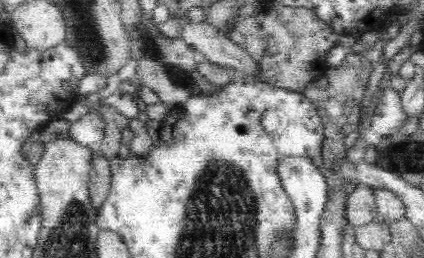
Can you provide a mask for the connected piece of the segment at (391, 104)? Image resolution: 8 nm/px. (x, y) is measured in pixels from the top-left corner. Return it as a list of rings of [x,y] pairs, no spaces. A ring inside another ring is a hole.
[[[388,87],[378,101],[371,119],[372,129],[383,138],[400,133],[408,124],[408,112],[404,110],[401,96]]]

